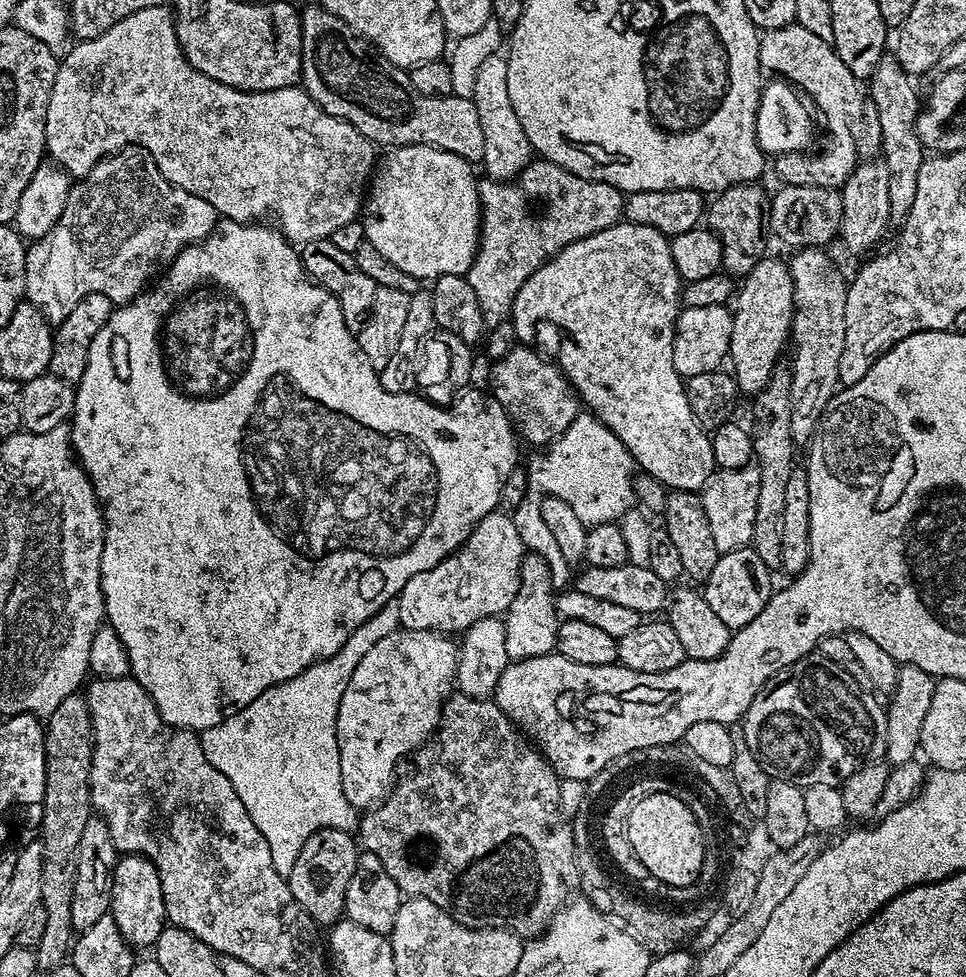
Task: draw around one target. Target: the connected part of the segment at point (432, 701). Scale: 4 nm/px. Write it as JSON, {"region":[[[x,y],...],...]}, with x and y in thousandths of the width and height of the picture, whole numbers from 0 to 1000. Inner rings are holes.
{"region":[[[423,643],[400,649],[400,653],[387,657],[387,661],[375,669],[375,678],[366,682],[358,710],[354,710],[348,740],[354,809],[358,813],[358,821],[362,821],[364,827],[384,829],[395,822],[408,806],[406,789],[410,781],[417,774],[425,775],[452,748],[458,737],[460,718],[464,715],[472,698],[473,670],[474,659],[471,654],[454,647]]]}

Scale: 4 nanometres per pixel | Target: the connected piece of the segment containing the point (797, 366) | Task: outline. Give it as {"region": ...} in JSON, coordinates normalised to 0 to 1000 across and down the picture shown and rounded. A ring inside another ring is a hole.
{"region":[[[830,254],[821,257],[819,259],[820,266],[815,267],[818,285],[822,289],[822,309],[824,310],[820,320],[818,341],[818,364],[820,360],[820,369],[818,369],[820,379],[818,440],[821,451],[828,456],[835,455],[840,451],[855,416],[871,396],[867,366],[872,366],[872,354],[876,354],[876,301],[879,288],[876,282],[874,287],[869,272],[855,259],[853,254]]]}

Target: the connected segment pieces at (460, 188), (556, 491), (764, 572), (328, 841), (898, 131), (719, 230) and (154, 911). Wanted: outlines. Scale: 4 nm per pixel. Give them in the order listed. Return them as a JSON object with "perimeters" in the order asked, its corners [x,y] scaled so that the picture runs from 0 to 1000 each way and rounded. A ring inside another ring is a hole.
{"perimeters":[[[[440,147],[408,151],[401,159],[388,169],[379,193],[375,210],[378,247],[404,264],[412,276],[420,276],[436,289],[450,289],[454,282],[480,282],[497,250],[497,193],[495,180],[489,177],[490,169],[474,158]]],[[[597,424],[594,432],[590,432],[590,436],[579,448],[570,450],[568,454],[552,463],[555,464],[547,471],[547,504],[551,508],[545,509],[535,518],[534,524],[529,525],[529,530],[532,534],[532,542],[536,542],[546,564],[560,569],[567,577],[572,599],[584,600],[580,598],[587,596],[590,579],[586,571],[582,571],[582,563],[578,563],[578,555],[573,555],[569,542],[565,542],[565,534],[561,534],[560,510],[564,508],[582,510],[582,514],[586,514],[590,522],[594,522],[594,526],[598,526],[598,530],[607,538],[637,536],[649,527],[656,516],[656,472],[645,452],[613,424]]],[[[776,559],[765,561],[759,565],[745,568],[743,575],[739,575],[739,583],[735,583],[733,593],[728,595],[727,609],[731,612],[731,620],[752,637],[752,641],[759,645],[772,641],[789,628],[793,616],[801,605],[799,599],[800,582],[785,571],[785,567]]],[[[334,847],[321,858],[317,858],[317,866],[308,870],[308,882],[304,882],[304,890],[296,898],[300,907],[300,915],[321,936],[328,948],[344,948],[356,938],[358,911],[362,907],[362,899],[366,899],[371,860],[365,853],[355,852],[349,847]]],[[[916,55],[913,63],[909,66],[909,72],[901,80],[903,86],[903,98],[901,94],[901,104],[909,113],[909,122],[913,128],[913,166],[921,178],[921,207],[923,208],[922,228],[928,231],[935,230],[940,222],[942,211],[946,211],[946,199],[950,199],[950,174],[954,174],[954,166],[959,162],[957,146],[950,141],[948,123],[952,119],[954,110],[954,98],[948,95],[945,79],[934,72],[934,68],[928,62],[927,56]]],[[[786,187],[765,188],[764,190],[756,190],[751,197],[744,198],[740,202],[741,205],[732,210],[731,213],[731,229],[737,234],[739,241],[745,246],[747,252],[747,274],[755,282],[759,285],[769,285],[773,282],[776,276],[781,276],[781,272],[792,261],[791,255],[791,237],[793,242],[793,227],[797,223],[797,204],[796,193],[786,192]]],[[[128,874],[120,881],[120,889],[116,892],[116,928],[114,936],[126,956],[126,960],[138,971],[156,971],[160,967],[161,961],[168,956],[172,948],[174,937],[172,936],[172,923],[168,915],[168,903],[164,890],[150,876],[139,876]]]]}

